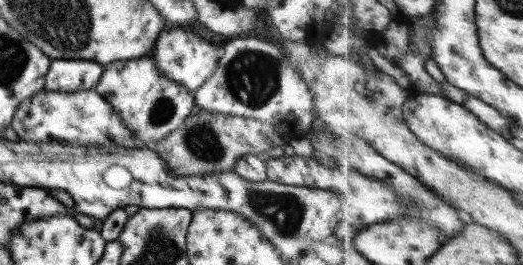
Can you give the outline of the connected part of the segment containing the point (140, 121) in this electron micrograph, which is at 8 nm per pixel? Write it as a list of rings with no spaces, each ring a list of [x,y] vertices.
[[[152,58],[109,64],[94,89],[121,116],[123,124],[133,132],[133,136],[150,147],[155,147],[159,140],[181,127],[183,121],[197,109],[193,92],[161,76]]]

